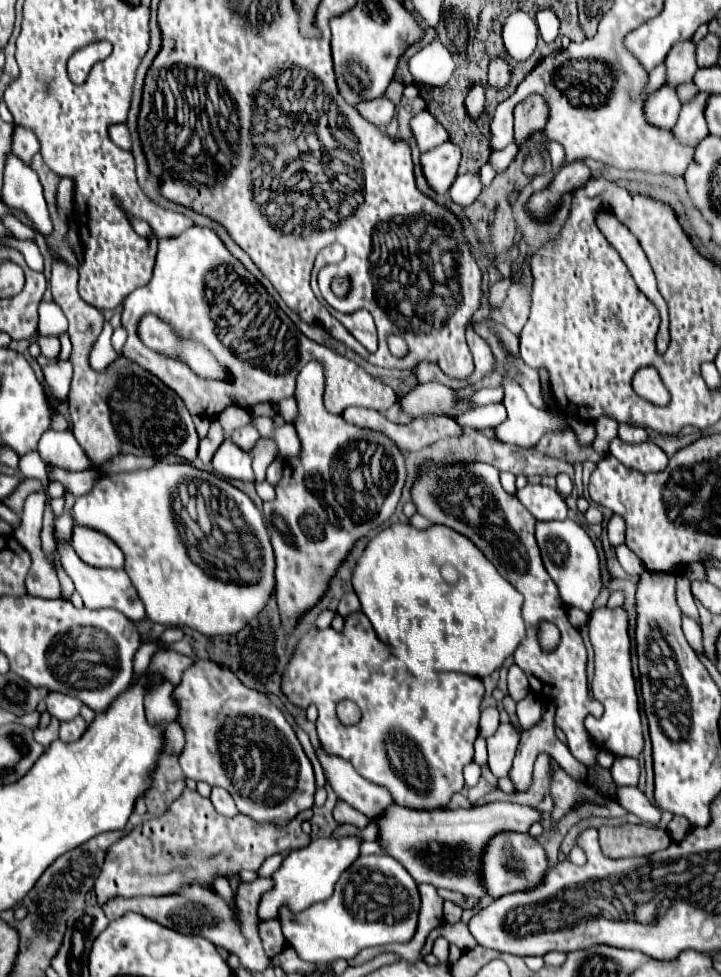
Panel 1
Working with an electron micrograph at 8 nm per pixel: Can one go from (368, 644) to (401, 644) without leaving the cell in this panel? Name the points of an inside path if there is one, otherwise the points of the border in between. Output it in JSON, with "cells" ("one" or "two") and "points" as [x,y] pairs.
{"cells":"two","points":[[361,611],[364,612],[372,623],[378,638],[385,645],[389,646],[399,664]]}

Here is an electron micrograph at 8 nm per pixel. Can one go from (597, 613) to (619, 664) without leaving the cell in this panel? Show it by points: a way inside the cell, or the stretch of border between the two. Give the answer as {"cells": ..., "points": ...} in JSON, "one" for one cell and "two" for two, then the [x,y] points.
{"cells":"one","points":[[598,641]]}

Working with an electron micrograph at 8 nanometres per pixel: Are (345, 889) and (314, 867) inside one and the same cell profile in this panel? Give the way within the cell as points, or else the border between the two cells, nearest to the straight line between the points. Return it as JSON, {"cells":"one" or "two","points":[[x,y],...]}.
{"cells":"two","points":[[277,918],[279,909],[283,905],[288,905],[291,911],[296,913],[309,908],[312,904],[330,898],[334,893],[339,877],[361,855]]}

